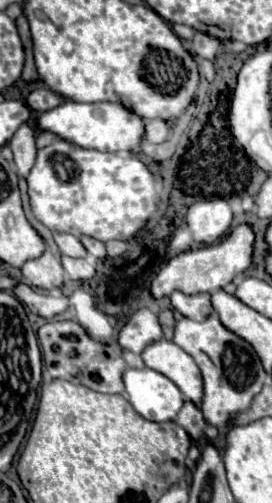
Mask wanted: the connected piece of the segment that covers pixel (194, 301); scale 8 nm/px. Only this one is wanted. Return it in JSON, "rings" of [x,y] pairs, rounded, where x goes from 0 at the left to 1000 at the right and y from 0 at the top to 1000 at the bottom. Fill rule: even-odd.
{"rings":[[[647,579],[647,583],[632,583],[625,598],[632,598],[632,606],[640,606],[647,618],[662,618],[676,630],[713,634],[713,638],[750,638],[787,618],[765,583],[676,586],[676,583]]]}

